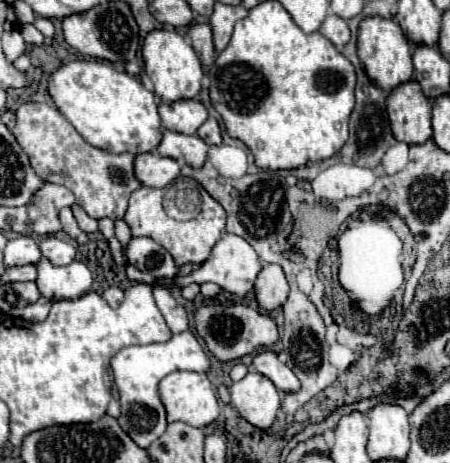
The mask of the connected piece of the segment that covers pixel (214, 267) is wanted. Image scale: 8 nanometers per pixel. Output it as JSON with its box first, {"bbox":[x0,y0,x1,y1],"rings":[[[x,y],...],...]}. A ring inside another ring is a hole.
{"bbox":[127,233,263,297],"rings":[[[225,233],[219,243],[215,243],[209,259],[197,269],[197,271],[191,271],[189,275],[183,275],[183,277],[171,277],[171,279],[157,279],[153,277],[151,273],[143,273],[139,269],[135,269],[133,265],[127,265],[127,279],[129,281],[139,281],[139,283],[149,283],[149,285],[169,285],[169,287],[187,287],[189,283],[197,283],[197,285],[203,285],[207,281],[211,283],[217,283],[221,289],[229,291],[229,293],[235,293],[239,297],[247,295],[253,285],[255,285],[255,279],[257,279],[257,273],[263,269],[255,249],[239,235],[231,235],[231,233]]]}

